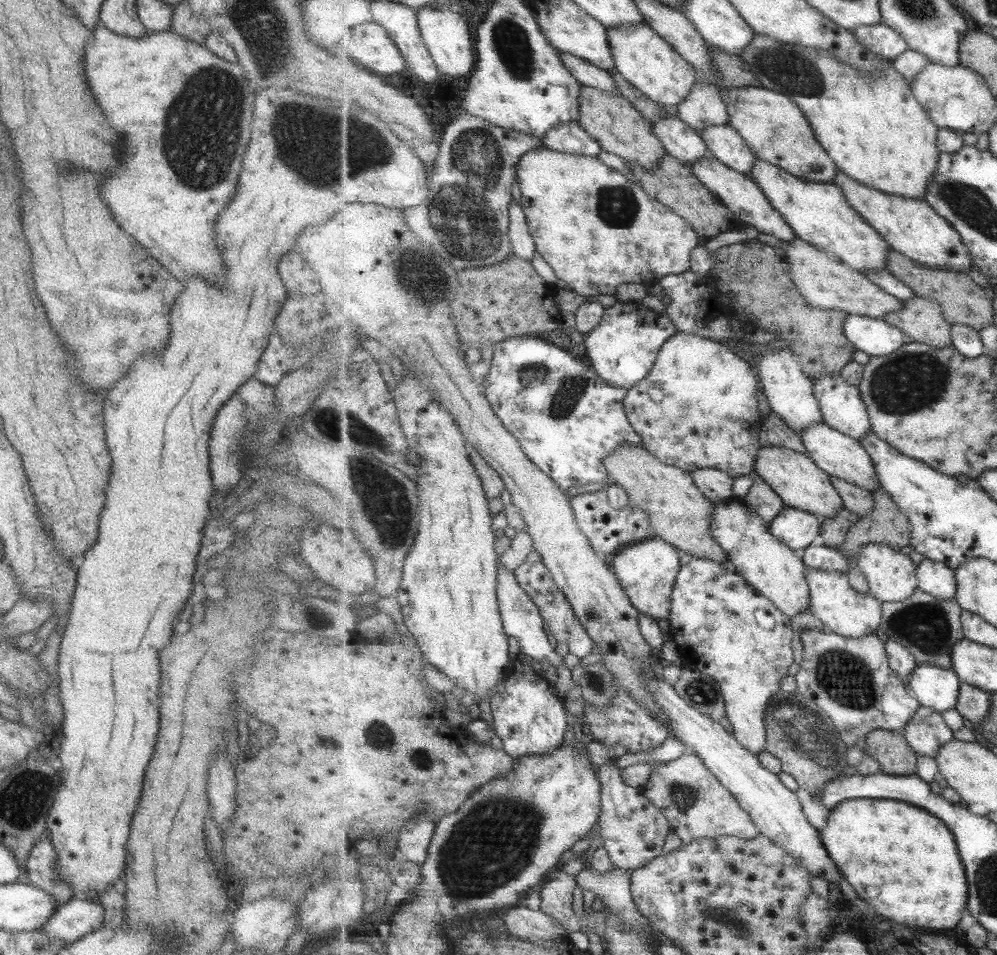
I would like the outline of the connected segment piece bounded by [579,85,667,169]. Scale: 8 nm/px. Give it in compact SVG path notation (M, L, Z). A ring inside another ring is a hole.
M583 85L581 103L582 116L579 124L600 142L603 151L614 153L623 160L637 162L648 169L658 167L662 162L667 152L662 140L654 132L653 124L619 91Z

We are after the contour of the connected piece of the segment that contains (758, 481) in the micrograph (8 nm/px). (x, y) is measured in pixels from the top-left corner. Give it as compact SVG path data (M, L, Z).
M753 472L750 477L754 482L746 497L742 500L747 507L762 516L767 524L771 524L772 520L784 510L786 505L781 496L767 485L757 472Z

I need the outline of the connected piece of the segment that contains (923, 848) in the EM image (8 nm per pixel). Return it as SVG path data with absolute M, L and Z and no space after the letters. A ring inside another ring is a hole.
M847 800L833 810L835 812L830 810L827 823L821 830L822 842L842 876L853 884L863 900L875 906L877 914L937 932L952 933L949 930L959 926L963 912L968 908L970 884L958 840L945 822L923 808L898 800Z

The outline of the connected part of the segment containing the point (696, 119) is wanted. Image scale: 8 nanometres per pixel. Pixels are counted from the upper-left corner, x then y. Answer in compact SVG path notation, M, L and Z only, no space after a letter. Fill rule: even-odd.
M695 83L676 109L681 120L699 133L711 126L729 125L730 117L724 96L715 85L709 83Z

